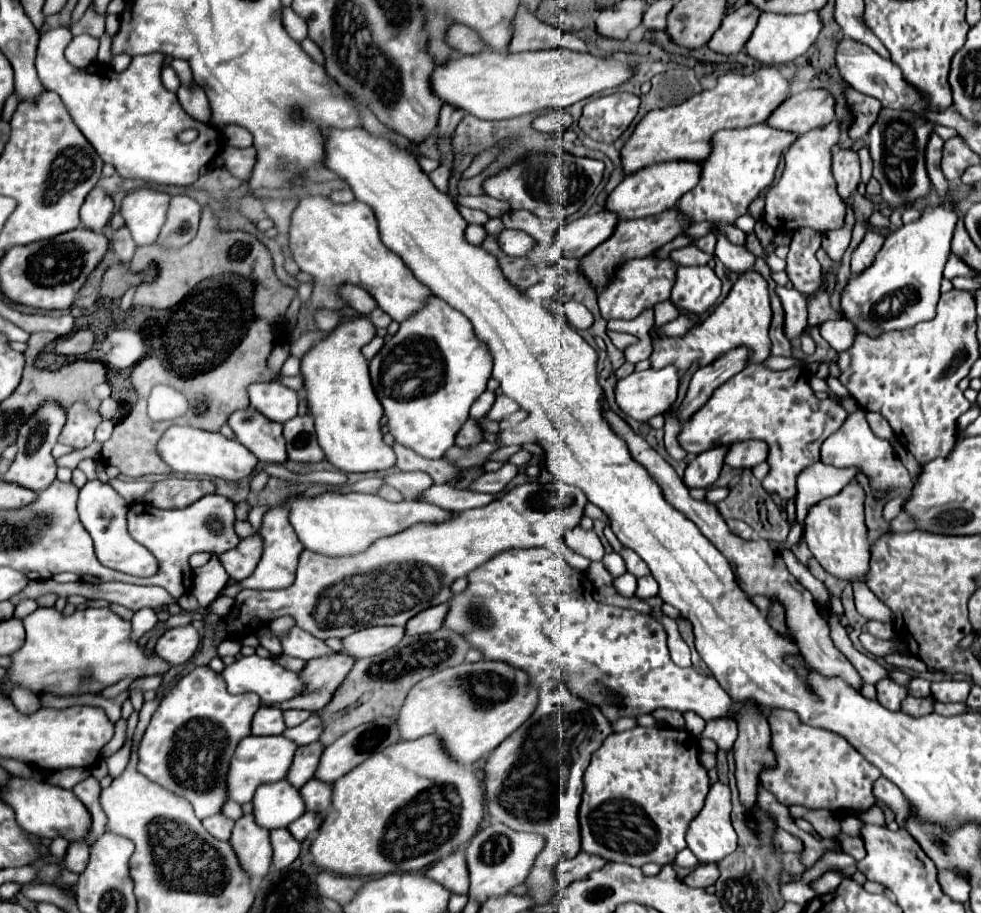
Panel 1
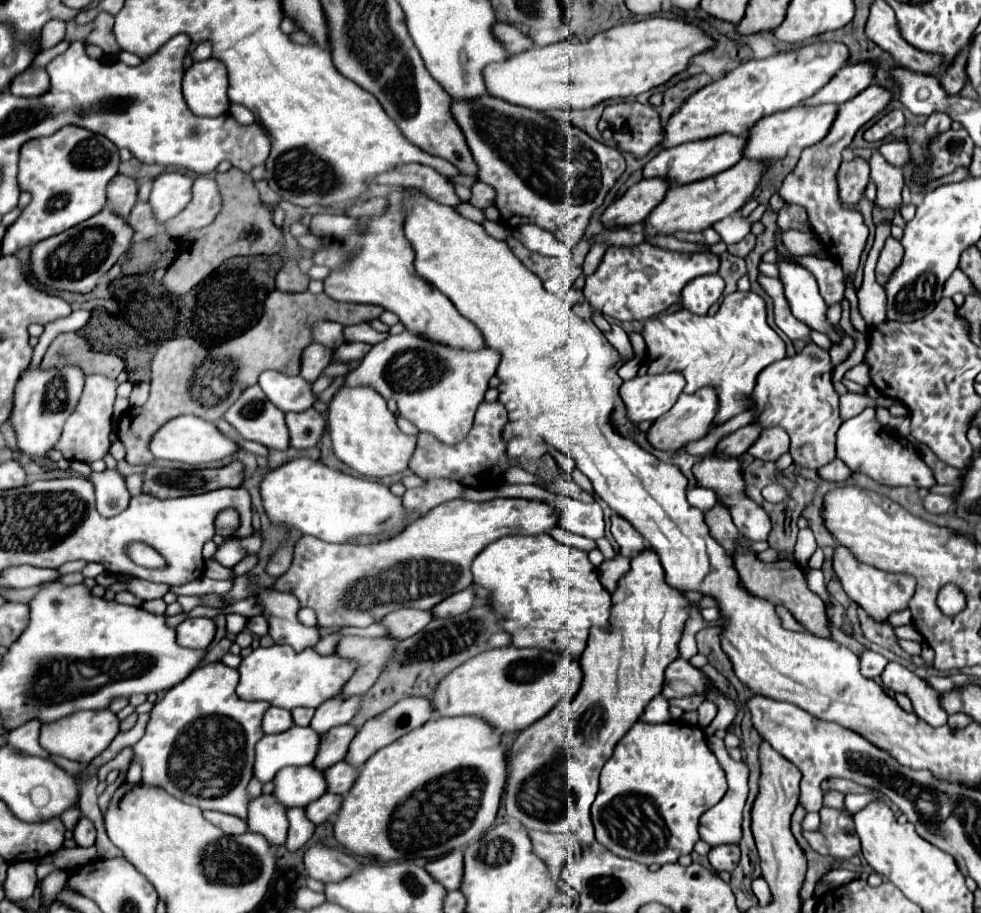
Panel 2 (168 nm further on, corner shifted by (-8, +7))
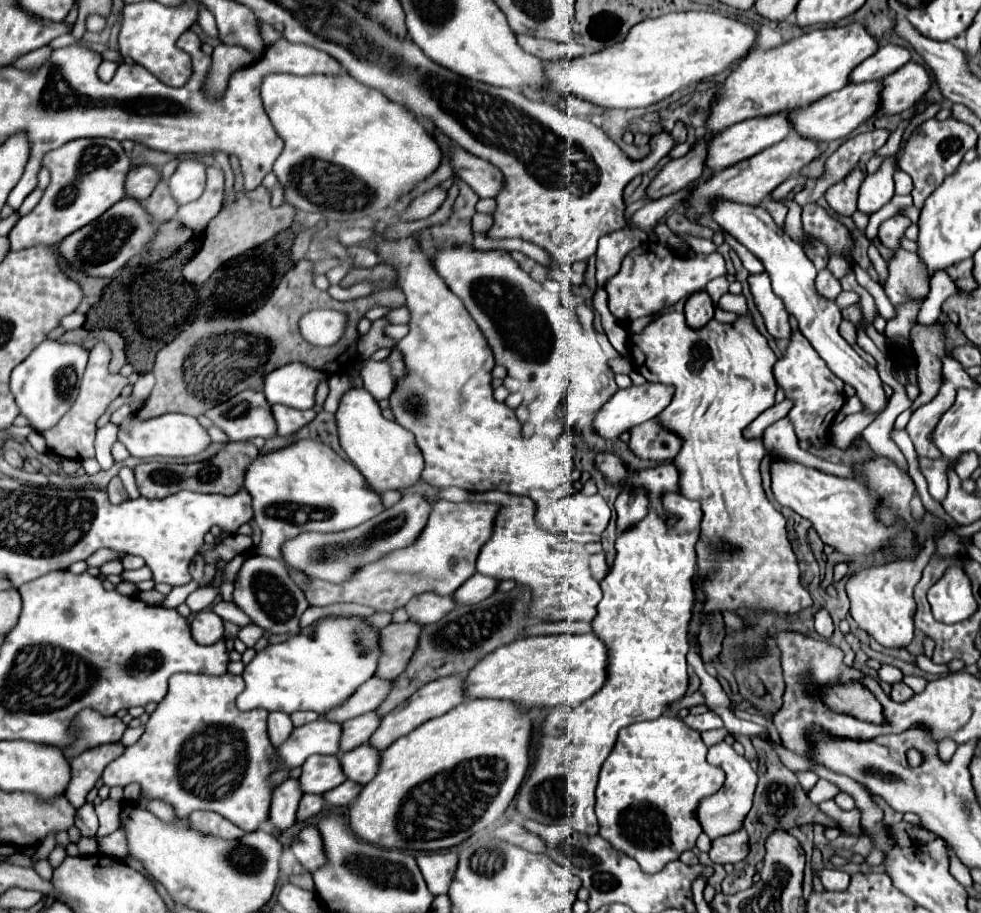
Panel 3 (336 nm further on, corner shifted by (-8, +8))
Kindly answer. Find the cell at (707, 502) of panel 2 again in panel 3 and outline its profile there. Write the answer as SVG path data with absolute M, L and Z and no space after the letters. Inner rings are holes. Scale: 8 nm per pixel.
M666 493L662 497L662 503L666 505L668 511L680 515L680 521L672 527L666 525L666 521L662 521L662 517L658 517L654 511L650 511L640 523L636 523L632 529L624 531L622 535L618 535L616 539L616 559L612 563L612 569L610 573L606 575L606 579L600 583L602 585L602 601L598 603L598 615L596 619L592 621L592 631L594 635L606 645L606 653L608 653L608 677L602 685L602 689L598 693L594 693L592 697L588 697L586 701L582 701L580 705L576 707L568 707L568 705L562 705L562 707L556 707L542 723L538 735L534 737L534 755L532 755L532 765L518 789L518 795L516 795L516 811L526 817L526 819L532 819L532 821L538 821L538 823L568 823L570 827L574 827L576 831L580 833L586 833L586 835L596 835L598 833L598 821L596 821L596 815L594 815L594 789L598 785L598 773L600 773L600 767L602 763L606 761L606 757L610 755L614 743L616 743L616 737L618 737L618 731L626 725L632 725L632 723L638 723L638 721L646 721L646 719L658 719L662 713L664 713L664 707L666 703L678 699L684 695L686 691L686 685L688 685L688 673L686 673L686 651L688 651L688 623L692 619L692 607L694 607L694 591L692 591L692 573L696 569L696 557L694 557L694 543L698 543L698 525L702 521L702 507L698 501L692 501L692 499L686 499L678 493Z

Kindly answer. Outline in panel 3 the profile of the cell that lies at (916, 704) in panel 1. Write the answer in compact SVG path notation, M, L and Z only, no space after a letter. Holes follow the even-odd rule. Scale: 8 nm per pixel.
M902 681L892 685L892 693L890 693L890 699L892 699L892 701L906 701L906 699L910 699L912 695L914 695L914 691L912 691L908 685L904 685Z

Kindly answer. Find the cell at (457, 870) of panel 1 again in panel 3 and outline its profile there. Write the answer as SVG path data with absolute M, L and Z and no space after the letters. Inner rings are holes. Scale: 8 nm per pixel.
M454 851L424 853L416 861L428 883L428 889L434 893L434 896L448 893L450 881L454 877L454 869L458 865L458 855Z

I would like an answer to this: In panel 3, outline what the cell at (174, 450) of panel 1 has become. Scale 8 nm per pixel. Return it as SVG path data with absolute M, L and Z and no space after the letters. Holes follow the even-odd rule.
M180 413L160 415L148 421L140 421L136 415L124 419L122 429L118 431L118 439L126 445L132 457L192 457L206 451L212 443L206 429L198 423L198 419Z

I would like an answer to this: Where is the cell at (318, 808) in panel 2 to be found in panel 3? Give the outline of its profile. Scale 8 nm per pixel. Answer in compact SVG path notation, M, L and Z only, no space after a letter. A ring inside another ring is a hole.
M344 781L342 785L324 793L324 801L328 807L344 807L344 805L350 805L358 793L360 793L360 787L356 783Z

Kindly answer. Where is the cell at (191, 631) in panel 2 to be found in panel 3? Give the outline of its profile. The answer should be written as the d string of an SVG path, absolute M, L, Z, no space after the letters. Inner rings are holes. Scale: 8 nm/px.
M204 609L192 619L190 631L198 645L212 645L218 639L222 639L224 627L222 627L222 619L214 611Z

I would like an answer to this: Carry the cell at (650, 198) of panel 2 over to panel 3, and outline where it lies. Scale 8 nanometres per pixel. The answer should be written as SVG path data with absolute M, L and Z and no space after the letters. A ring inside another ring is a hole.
M702 137L688 155L668 161L658 171L658 175L652 179L652 183L646 189L646 197L656 201L660 197L682 191L684 187L688 187L692 181L696 181L702 175L704 159L706 159L706 145Z

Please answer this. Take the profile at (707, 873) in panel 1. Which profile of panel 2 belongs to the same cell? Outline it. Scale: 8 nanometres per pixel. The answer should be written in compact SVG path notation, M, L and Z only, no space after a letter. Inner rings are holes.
M722 844L722 846L714 846L708 852L708 860L712 864L712 868L716 872L720 870L728 870L732 872L736 868L736 864L740 862L740 846L738 844Z

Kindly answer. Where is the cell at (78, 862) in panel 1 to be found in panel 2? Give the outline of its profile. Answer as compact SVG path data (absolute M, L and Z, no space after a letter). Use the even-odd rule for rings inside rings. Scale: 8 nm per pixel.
M80 818L72 832L74 832L74 840L78 842L78 846L92 846L96 840L96 828L88 818Z

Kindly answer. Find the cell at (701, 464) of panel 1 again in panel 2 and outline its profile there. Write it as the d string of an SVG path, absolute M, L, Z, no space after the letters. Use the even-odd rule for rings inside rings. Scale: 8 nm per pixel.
M750 424L746 428L740 428L736 430L734 434L730 436L724 436L718 444L718 452L724 452L724 454L730 454L730 456L740 456L740 454L746 454L746 450L758 440L762 432L762 426L760 424Z

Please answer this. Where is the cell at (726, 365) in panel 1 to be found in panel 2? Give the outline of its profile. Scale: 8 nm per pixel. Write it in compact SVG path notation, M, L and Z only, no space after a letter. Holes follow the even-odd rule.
M698 390L698 394L690 394L690 396L680 394L678 402L666 414L662 414L658 420L652 422L652 426L646 432L646 438L656 450L676 452L680 448L684 448L686 444L700 440L708 434L716 408L718 408L718 398L714 398L714 390Z

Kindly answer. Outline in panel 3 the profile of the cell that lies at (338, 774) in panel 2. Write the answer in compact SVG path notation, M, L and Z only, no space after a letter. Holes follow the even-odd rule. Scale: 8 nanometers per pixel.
M366 743L344 753L340 757L340 763L346 779L358 785L366 785L378 771L378 759L380 759L380 753Z

